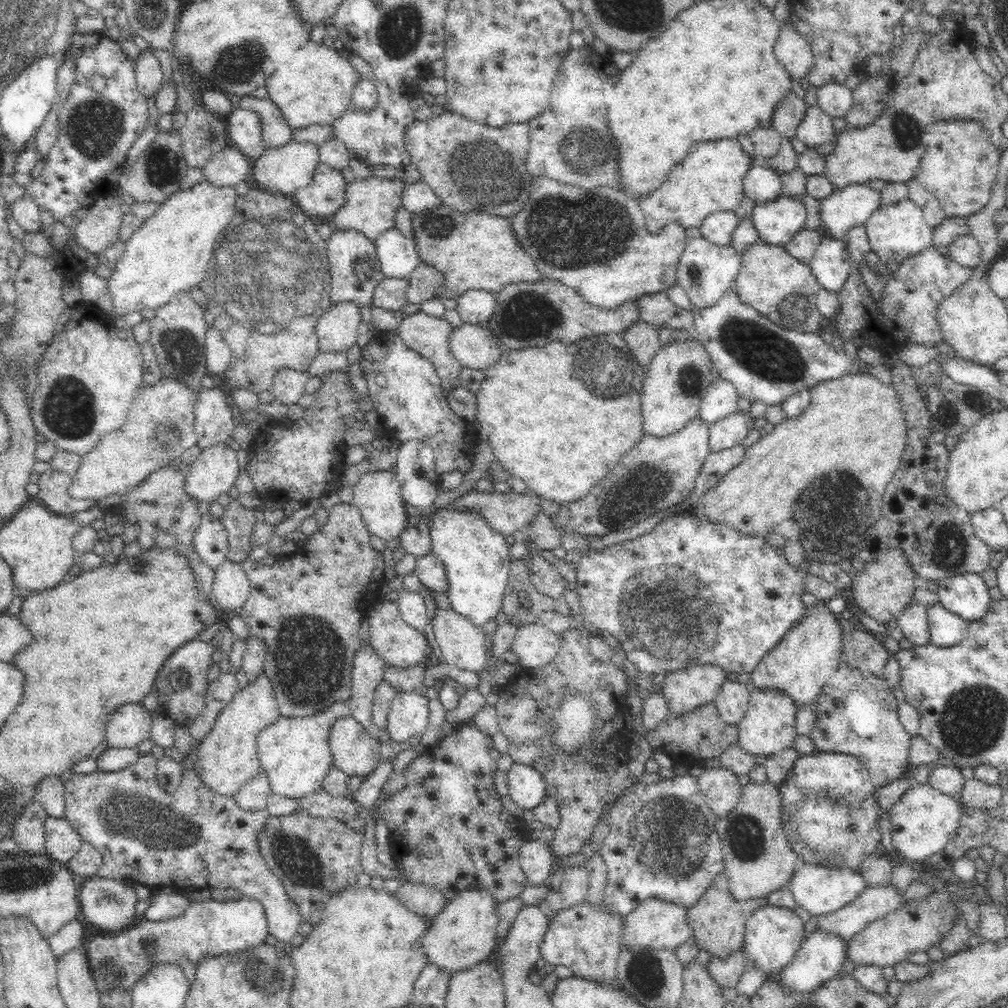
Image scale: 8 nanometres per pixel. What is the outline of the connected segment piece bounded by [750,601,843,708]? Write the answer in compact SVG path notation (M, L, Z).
M826 601L810 607L807 613L794 623L776 647L750 672L752 688L772 688L784 691L792 697L796 708L815 702L826 679L838 670L842 656L842 626L839 616L828 609Z

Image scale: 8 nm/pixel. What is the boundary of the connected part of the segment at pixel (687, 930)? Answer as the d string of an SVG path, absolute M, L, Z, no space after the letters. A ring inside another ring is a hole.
M656 897L649 898L641 902L630 914L625 916L621 949L660 950L660 948L664 947L672 951L678 950L693 936L693 930L686 920L686 907Z

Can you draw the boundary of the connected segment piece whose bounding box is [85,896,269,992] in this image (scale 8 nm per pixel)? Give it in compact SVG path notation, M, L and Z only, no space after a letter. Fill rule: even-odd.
M241 896L235 901L214 901L208 902L190 902L188 908L184 910L182 916L162 920L160 922L151 921L140 917L138 921L129 928L124 929L118 936L96 937L88 944L85 949L90 962L90 971L92 972L96 988L102 992L112 987L124 988L128 991L158 962L177 962L180 964L180 958L186 956L196 967L200 961L205 958L212 958L218 955L236 954L250 951L260 944L265 944L269 935L267 927L267 915L264 911L264 905L260 901Z

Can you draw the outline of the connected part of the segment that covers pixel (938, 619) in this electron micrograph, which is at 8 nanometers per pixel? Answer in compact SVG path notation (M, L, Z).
M944 606L927 607L930 642L937 647L951 647L966 638L969 623Z

